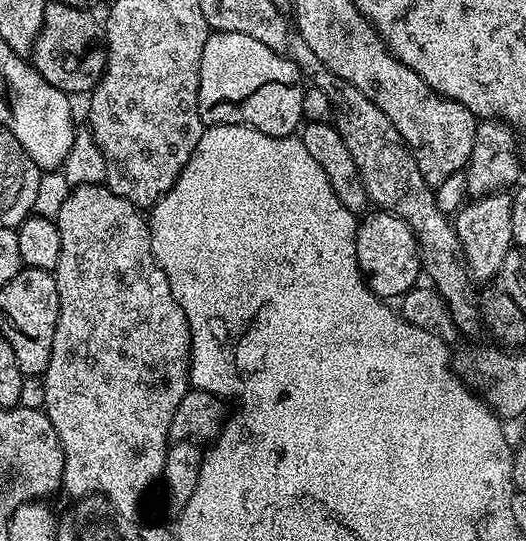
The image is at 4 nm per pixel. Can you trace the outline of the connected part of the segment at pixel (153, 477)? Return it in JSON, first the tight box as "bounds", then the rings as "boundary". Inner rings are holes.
{"bounds":[43,184,189,518],"boundary":[[[78,184],[68,195],[67,203],[59,209],[56,223],[59,227],[59,239],[61,250],[59,251],[59,263],[55,270],[57,290],[59,291],[59,319],[57,330],[53,336],[51,347],[51,359],[45,368],[45,404],[43,411],[51,419],[55,431],[59,435],[59,443],[65,452],[65,480],[64,492],[70,493],[70,498],[80,499],[100,495],[113,506],[117,512],[125,517],[132,518],[133,513],[141,505],[145,492],[156,486],[161,480],[165,453],[171,444],[169,440],[169,428],[171,427],[171,415],[175,415],[175,407],[179,407],[179,399],[189,392],[189,324],[183,315],[183,307],[175,299],[171,291],[171,283],[167,275],[157,264],[151,239],[149,238],[149,223],[143,216],[142,210],[132,205],[127,199],[115,195],[109,190],[108,185]]]}

